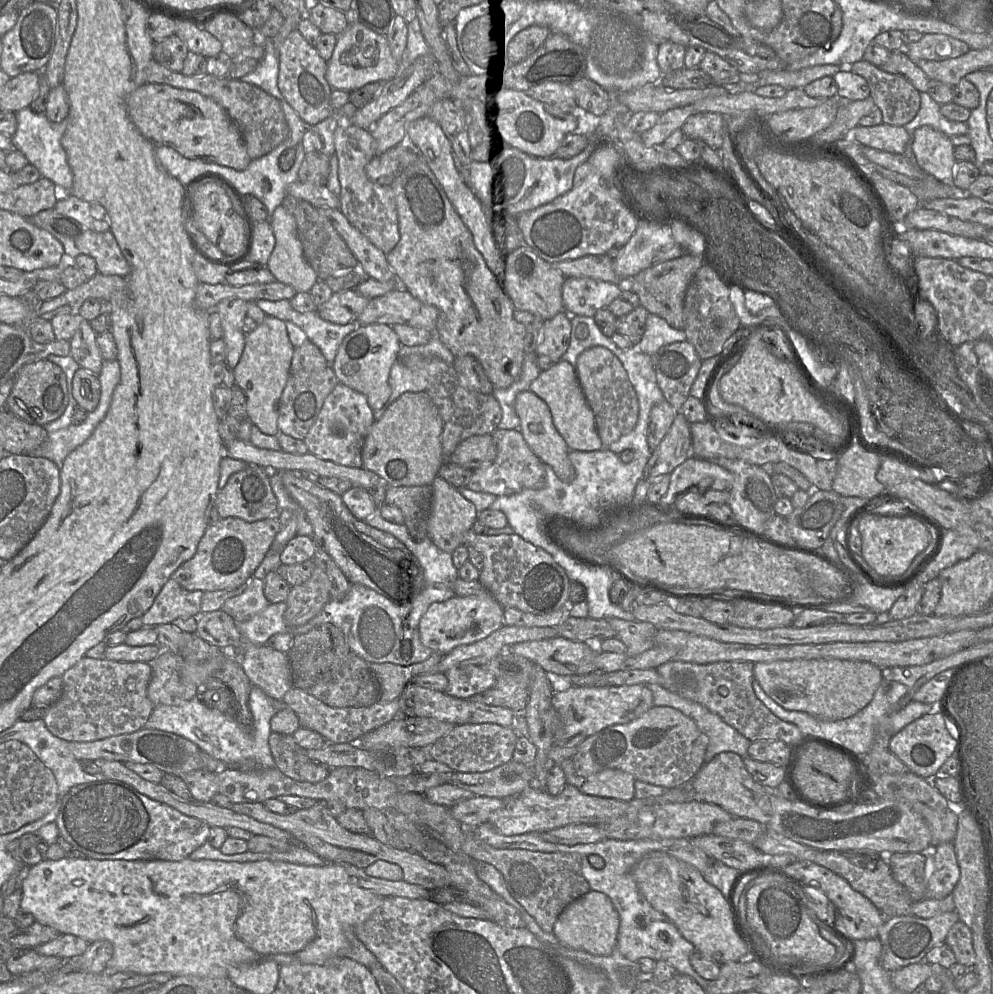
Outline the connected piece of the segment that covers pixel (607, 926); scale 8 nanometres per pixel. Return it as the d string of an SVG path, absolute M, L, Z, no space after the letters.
M590 890L563 910L552 932L562 944L572 949L606 956L616 948L619 926L620 917L611 899L602 892Z

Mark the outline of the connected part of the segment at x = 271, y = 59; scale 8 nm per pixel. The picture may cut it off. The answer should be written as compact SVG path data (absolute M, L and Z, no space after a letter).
M259 37L258 42L263 42L264 44L264 57L255 70L243 76L239 80L261 88L275 97L278 101L285 100L278 87L278 51L275 49L272 39L262 40Z

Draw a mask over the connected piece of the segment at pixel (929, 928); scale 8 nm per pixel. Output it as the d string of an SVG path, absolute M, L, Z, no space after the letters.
M956 911L923 919L915 916L896 916L887 918L879 928L877 939L882 946L881 964L884 969L894 971L908 965L921 963L927 953L945 942L950 929L960 922Z

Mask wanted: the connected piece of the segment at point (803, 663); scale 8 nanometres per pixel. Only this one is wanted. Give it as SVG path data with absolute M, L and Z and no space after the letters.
M838 659L778 660L753 664L753 678L786 710L805 712L822 720L849 718L872 700L883 671L869 662Z

